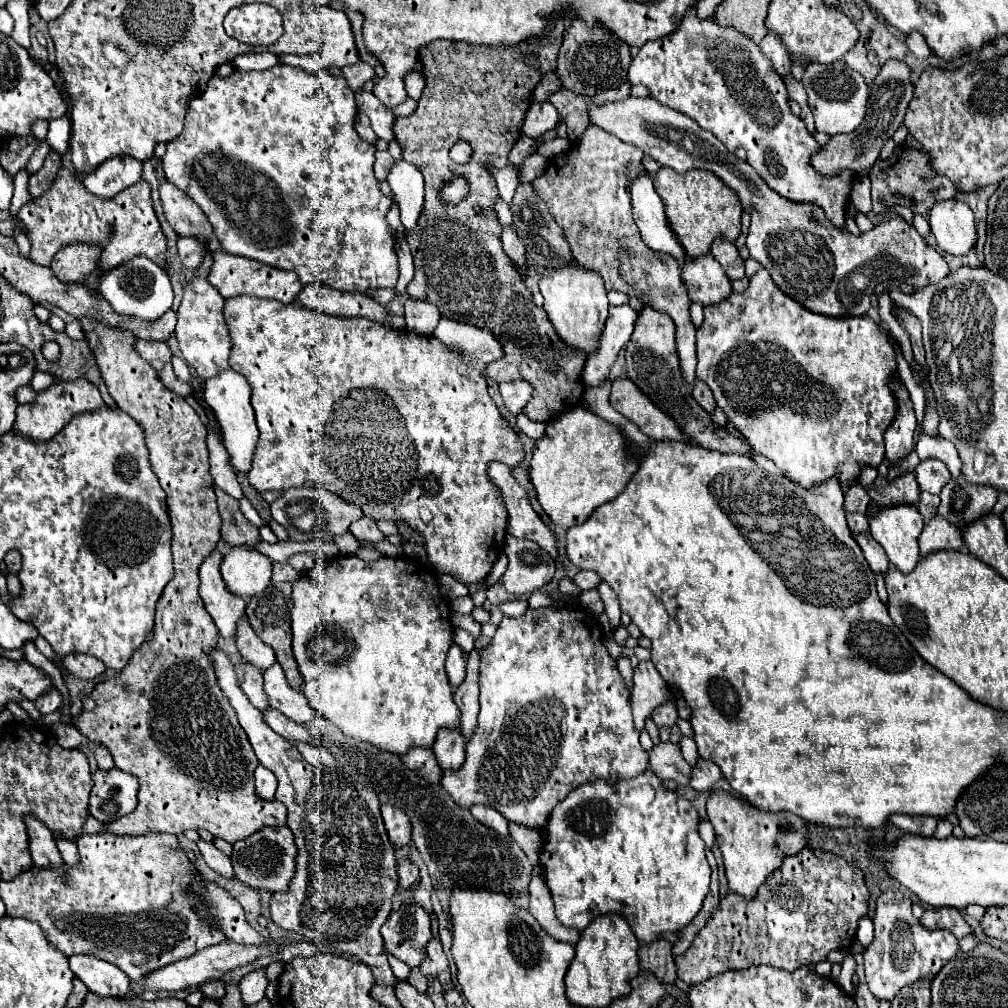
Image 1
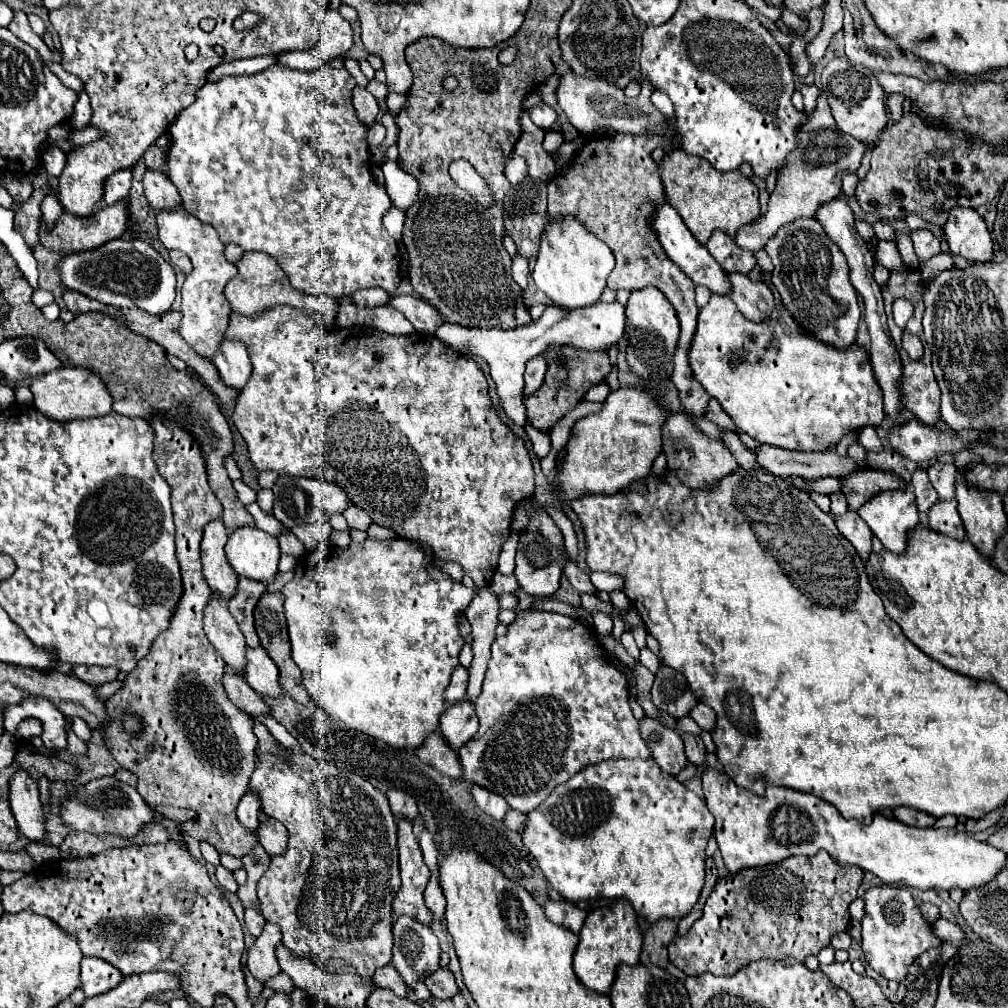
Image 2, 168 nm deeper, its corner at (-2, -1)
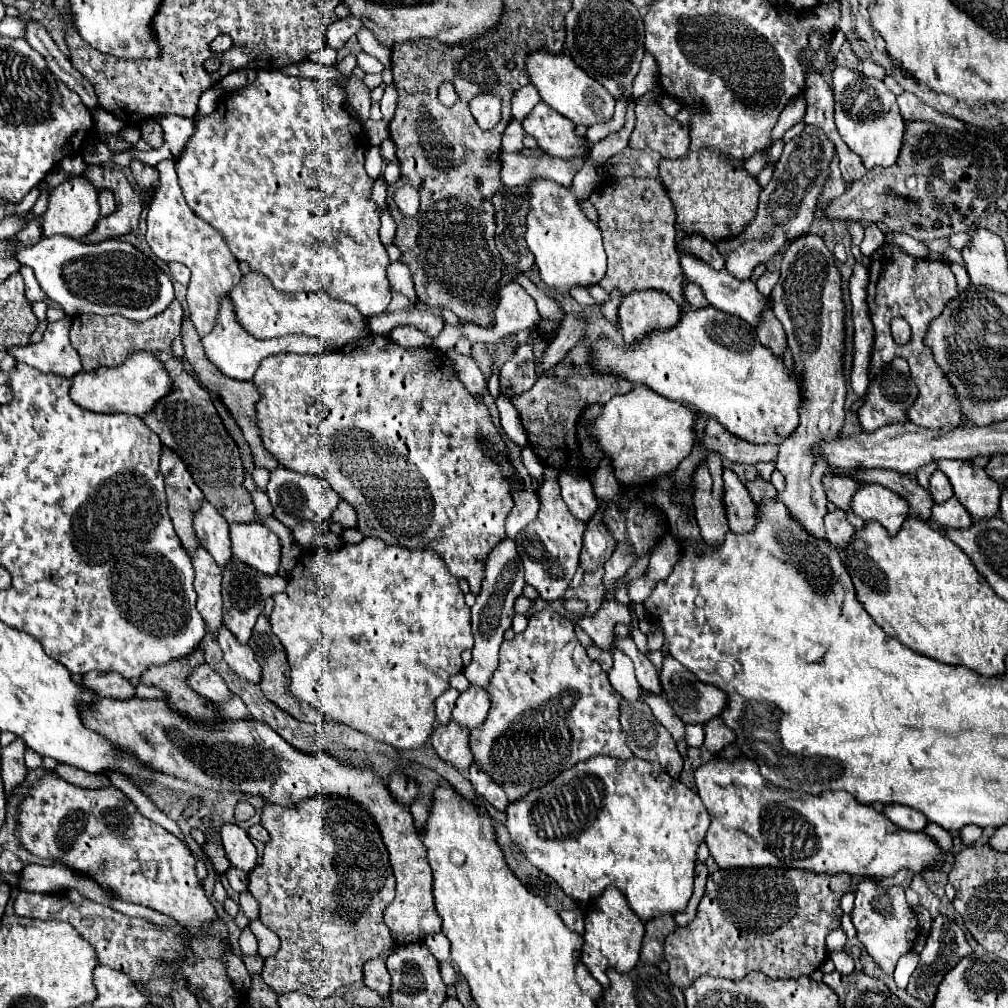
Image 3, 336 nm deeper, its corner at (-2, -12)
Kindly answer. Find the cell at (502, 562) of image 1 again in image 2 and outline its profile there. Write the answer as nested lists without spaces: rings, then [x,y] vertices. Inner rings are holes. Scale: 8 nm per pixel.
[[[365,539],[363,543],[351,543],[347,551],[335,549],[331,545],[317,547],[311,555],[303,557],[295,567],[295,577],[289,581],[281,593],[285,595],[285,619],[287,619],[287,631],[291,639],[293,649],[293,661],[299,665],[303,675],[303,685],[315,699],[319,707],[325,709],[327,715],[343,721],[349,729],[365,733],[373,739],[379,739],[387,745],[395,747],[421,747],[425,737],[433,733],[439,725],[439,715],[447,709],[447,703],[443,701],[443,693],[449,685],[449,677],[453,669],[459,665],[459,651],[463,647],[463,639],[457,631],[457,617],[463,613],[463,609],[471,603],[477,589],[467,589],[461,583],[455,583],[449,575],[445,575],[433,561],[433,557],[427,557],[419,547],[409,543],[407,539],[391,539],[391,541],[373,541]]]

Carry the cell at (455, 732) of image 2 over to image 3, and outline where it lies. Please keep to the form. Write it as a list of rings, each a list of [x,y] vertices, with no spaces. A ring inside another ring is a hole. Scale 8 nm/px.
[[[471,684],[457,698],[457,706],[453,710],[453,720],[467,726],[469,730],[473,730],[473,728],[481,726],[483,720],[487,718],[489,704],[491,704],[491,698],[485,692],[485,688],[475,688],[475,684]]]

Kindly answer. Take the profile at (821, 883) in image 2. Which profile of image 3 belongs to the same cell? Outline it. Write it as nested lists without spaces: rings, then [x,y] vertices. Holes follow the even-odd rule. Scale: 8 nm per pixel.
[[[727,868],[727,870],[717,870],[709,874],[707,878],[707,890],[705,896],[701,898],[697,906],[695,918],[687,926],[677,926],[665,940],[665,960],[669,962],[669,978],[675,986],[687,988],[697,980],[699,976],[719,976],[719,978],[743,978],[751,970],[759,970],[767,974],[769,978],[799,978],[799,976],[809,976],[813,970],[817,970],[825,960],[827,960],[827,948],[825,948],[825,938],[831,930],[837,930],[841,926],[841,916],[843,910],[839,906],[841,896],[849,890],[851,878],[845,872],[839,872],[839,876],[829,876],[829,874],[815,874],[809,870],[797,870],[797,868]]]

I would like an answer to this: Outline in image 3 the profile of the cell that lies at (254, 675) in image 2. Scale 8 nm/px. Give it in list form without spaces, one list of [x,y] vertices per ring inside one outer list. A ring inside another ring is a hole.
[[[223,628],[223,632],[219,632],[217,642],[223,650],[223,660],[229,664],[229,668],[237,676],[241,676],[253,684],[261,680],[261,668],[255,662],[253,650],[247,644],[239,644],[239,640],[235,640],[235,636],[227,628]]]

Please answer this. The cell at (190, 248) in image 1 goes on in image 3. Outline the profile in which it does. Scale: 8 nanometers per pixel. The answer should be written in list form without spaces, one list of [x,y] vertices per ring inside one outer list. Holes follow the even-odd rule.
[[[171,262],[171,264],[169,264],[169,270],[171,270],[171,276],[173,276],[177,282],[189,284],[189,268],[185,268],[183,264]]]

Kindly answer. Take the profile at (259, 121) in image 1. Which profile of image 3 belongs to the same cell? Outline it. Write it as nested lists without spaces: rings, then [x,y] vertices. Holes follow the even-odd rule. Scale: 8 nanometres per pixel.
[[[261,70],[255,78],[253,84],[249,84],[247,88],[239,88],[217,112],[213,112],[211,116],[199,118],[197,122],[197,132],[195,136],[187,142],[187,148],[183,150],[181,158],[175,164],[177,176],[179,176],[179,184],[181,190],[187,198],[187,204],[191,206],[191,210],[207,220],[211,226],[215,226],[217,230],[223,232],[227,246],[231,248],[233,256],[237,260],[245,260],[249,262],[253,272],[261,272],[265,274],[271,284],[281,290],[281,292],[313,292],[313,290],[325,290],[331,298],[353,304],[363,316],[375,316],[375,314],[383,314],[391,302],[391,286],[387,280],[387,266],[389,266],[389,256],[385,252],[385,246],[379,240],[379,212],[375,208],[375,202],[371,200],[371,188],[375,184],[373,178],[367,176],[365,172],[365,148],[367,142],[359,142],[359,140],[367,140],[361,122],[357,118],[353,118],[343,104],[345,92],[329,80],[311,80],[311,78],[299,78],[299,76],[287,76],[279,70]]]

